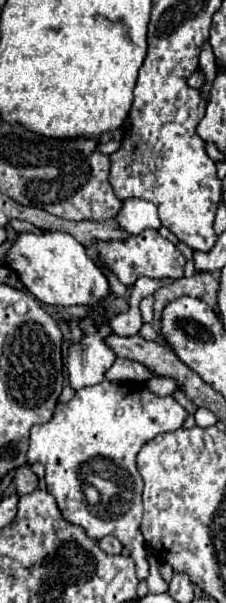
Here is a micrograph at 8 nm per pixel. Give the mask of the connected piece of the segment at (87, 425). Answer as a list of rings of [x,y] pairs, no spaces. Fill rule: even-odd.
[[[103,379],[97,385],[83,387],[79,389],[69,403],[59,403],[55,407],[55,413],[51,421],[43,425],[35,425],[31,429],[31,443],[29,443],[29,453],[27,453],[27,463],[43,463],[45,465],[45,481],[47,481],[47,491],[57,499],[61,515],[75,525],[81,525],[91,539],[101,539],[105,535],[117,537],[123,547],[131,551],[131,557],[135,561],[137,569],[137,579],[147,579],[149,565],[147,565],[147,551],[145,551],[145,539],[141,535],[141,517],[143,517],[143,505],[141,505],[141,493],[143,493],[143,479],[137,471],[135,457],[141,451],[141,447],[157,437],[159,433],[179,429],[183,421],[187,419],[187,411],[171,397],[159,397],[151,393],[145,387],[129,387],[121,383],[111,383]],[[91,485],[99,493],[87,493],[83,487]]]

